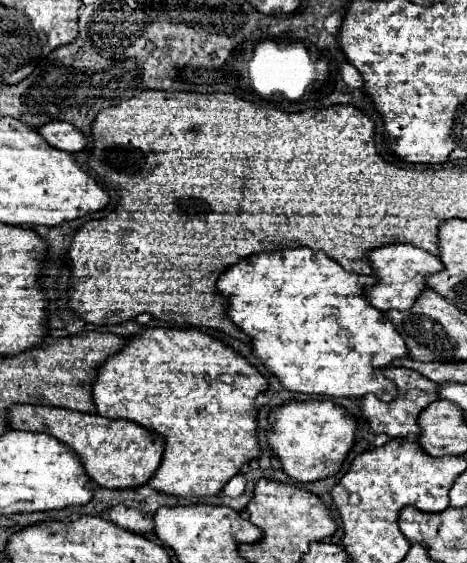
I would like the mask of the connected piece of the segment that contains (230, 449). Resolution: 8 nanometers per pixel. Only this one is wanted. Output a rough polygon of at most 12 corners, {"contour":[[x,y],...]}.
{"contour":[[198,329],[126,337],[96,411],[164,437],[148,485],[216,495],[266,379]]}

